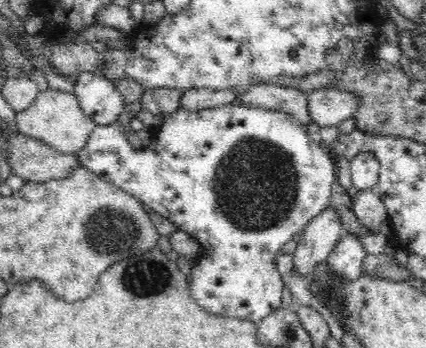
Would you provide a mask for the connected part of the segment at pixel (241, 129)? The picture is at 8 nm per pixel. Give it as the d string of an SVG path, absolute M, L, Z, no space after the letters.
M235 101L224 106L204 109L200 111L188 111L184 108L161 117L161 123L156 130L151 132L151 139L147 147L136 149L127 139L127 134L120 130L116 123L109 125L96 125L88 142L80 152L80 166L88 168L102 180L115 184L128 194L135 196L148 209L173 222L176 228L189 234L196 242L202 245L200 256L189 275L190 293L197 304L206 308L210 314L224 316L225 318L240 318L250 320L257 324L266 316L276 312L282 307L282 289L286 286L276 268L276 255L283 244L290 239L299 237L301 230L312 220L313 216L320 214L330 204L331 190L336 178L336 161L330 148L321 143L313 142L307 134L307 127L295 119L292 115L284 112L270 111L266 108L247 108L240 102Z

